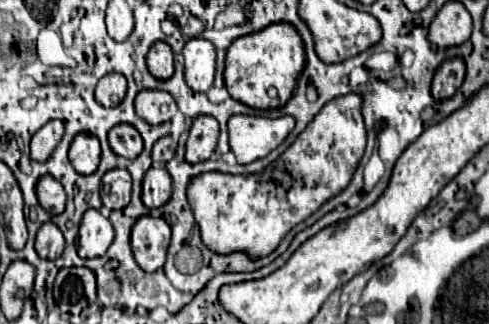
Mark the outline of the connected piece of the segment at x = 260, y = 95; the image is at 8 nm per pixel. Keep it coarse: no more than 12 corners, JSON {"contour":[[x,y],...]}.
{"contour":[[291,23],[227,49],[225,87],[253,109],[285,107],[305,67]]}

